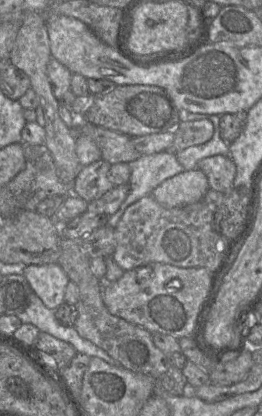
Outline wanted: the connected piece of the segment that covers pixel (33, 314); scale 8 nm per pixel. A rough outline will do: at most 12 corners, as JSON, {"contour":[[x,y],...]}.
{"contour":[[34,292],[16,316],[39,331],[71,344],[77,353],[120,366],[104,350],[61,325]]}

